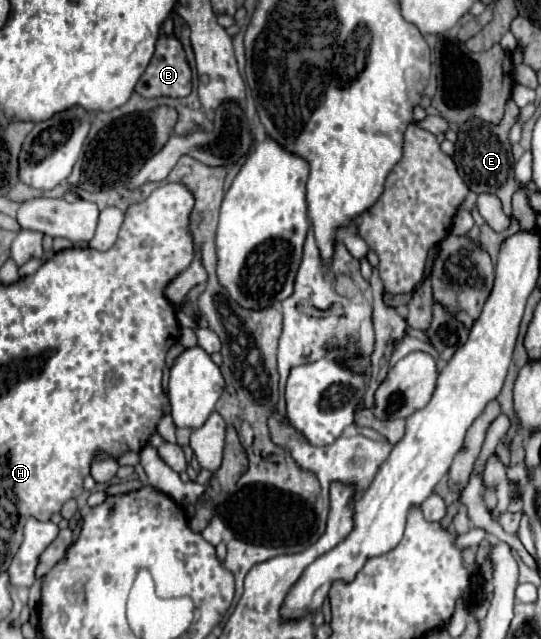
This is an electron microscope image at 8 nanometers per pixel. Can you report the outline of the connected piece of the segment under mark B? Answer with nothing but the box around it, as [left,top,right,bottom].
[136,34,192,98]

